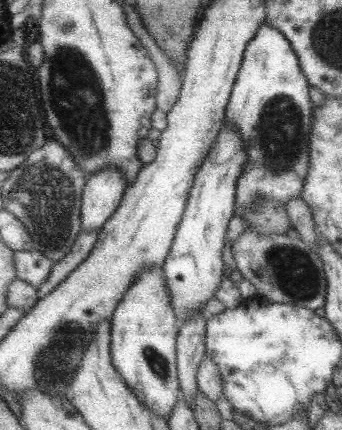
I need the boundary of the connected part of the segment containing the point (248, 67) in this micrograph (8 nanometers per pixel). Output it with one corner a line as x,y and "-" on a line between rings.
265,22
247,45
225,108
225,122
237,128
248,153
236,183
235,212
251,210
259,198
287,206
293,196
301,196
309,169
309,139
315,111
308,90
310,83
290,42

